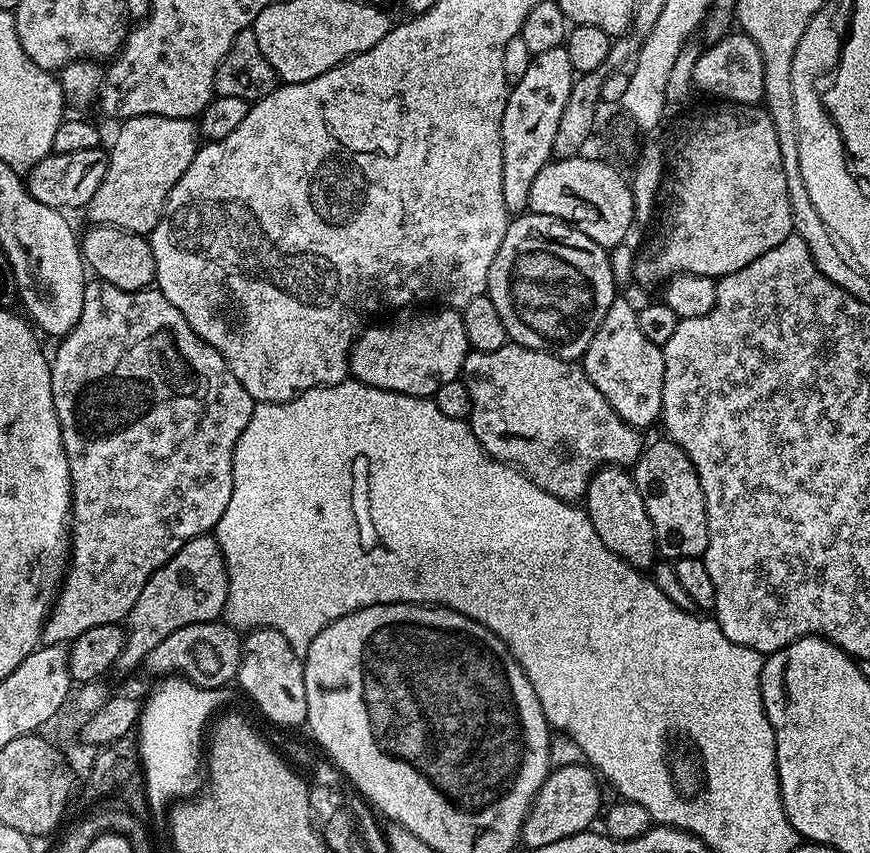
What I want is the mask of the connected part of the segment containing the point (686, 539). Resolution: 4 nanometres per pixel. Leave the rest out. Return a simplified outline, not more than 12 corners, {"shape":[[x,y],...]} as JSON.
{"shape":[[651,441],[631,473],[659,555],[703,557],[708,511],[685,452]]}

